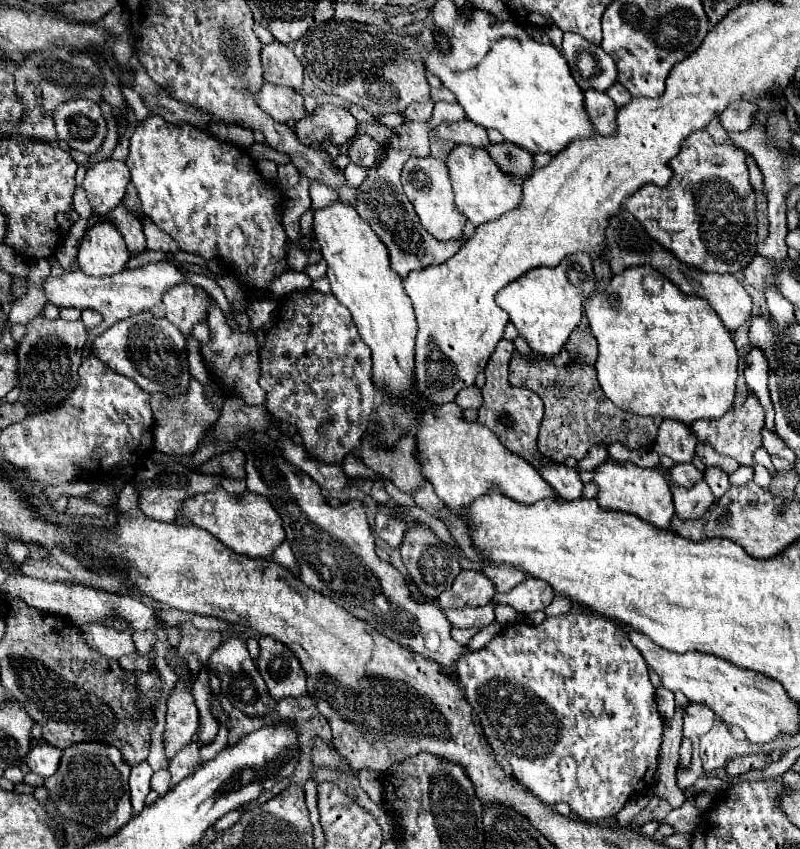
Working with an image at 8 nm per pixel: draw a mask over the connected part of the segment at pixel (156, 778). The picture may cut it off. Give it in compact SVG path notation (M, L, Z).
M167 769L157 771L157 773L153 775L153 779L151 779L151 789L157 791L159 795L165 795L165 793L169 791L169 779L171 779L171 775L169 775Z

